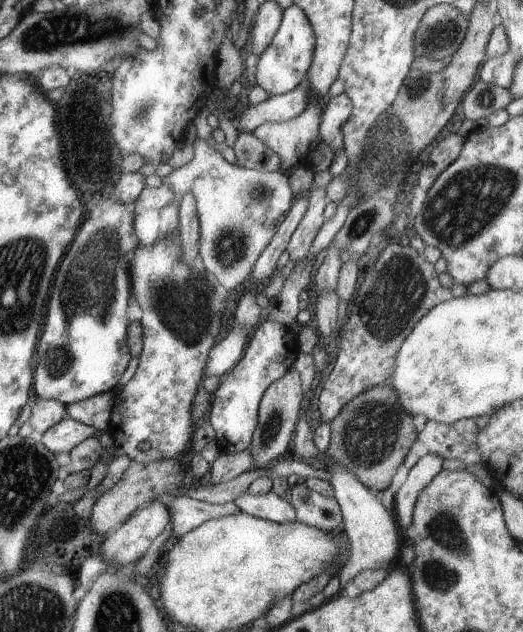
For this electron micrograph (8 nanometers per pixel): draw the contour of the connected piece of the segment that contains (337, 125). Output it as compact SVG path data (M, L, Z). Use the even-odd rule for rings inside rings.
M343 93L325 102L320 118L321 131L318 134L327 136L333 140L330 144L334 154L341 154L344 145L340 142L340 132L342 124L347 122L353 110L353 103L347 93Z

